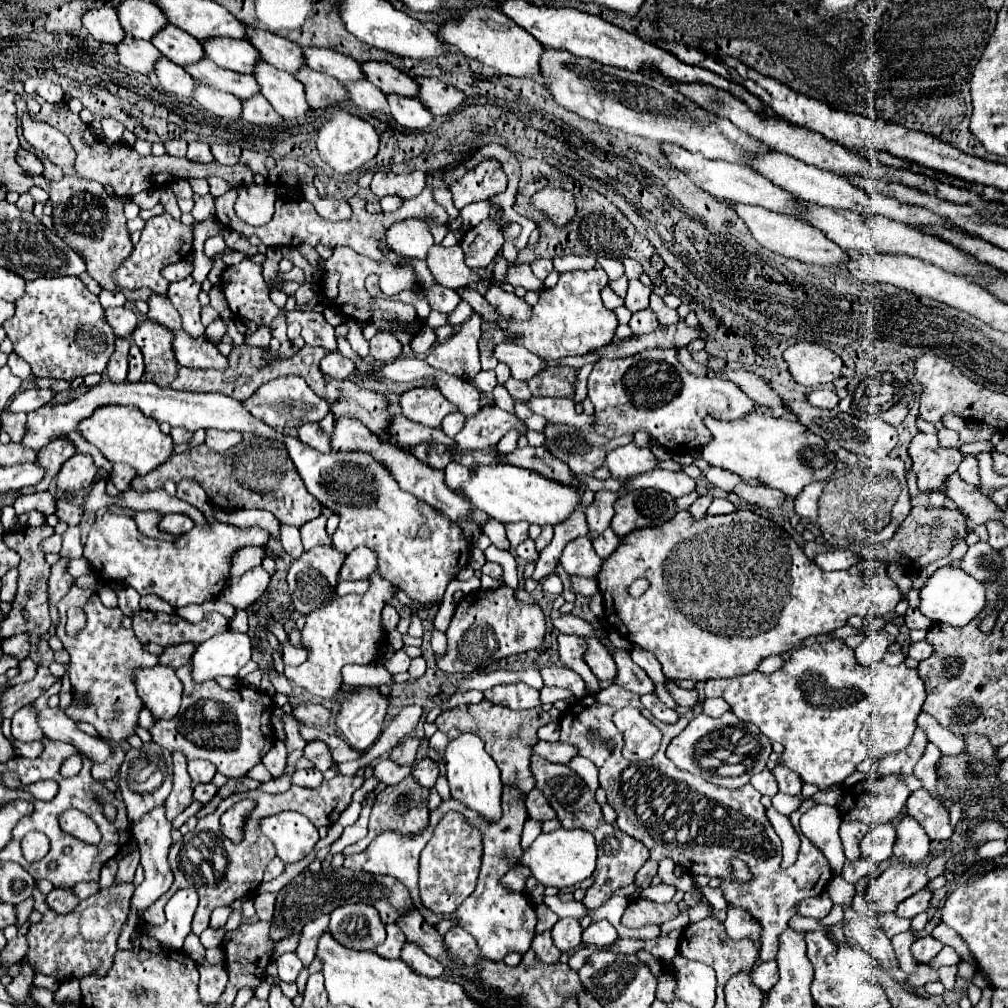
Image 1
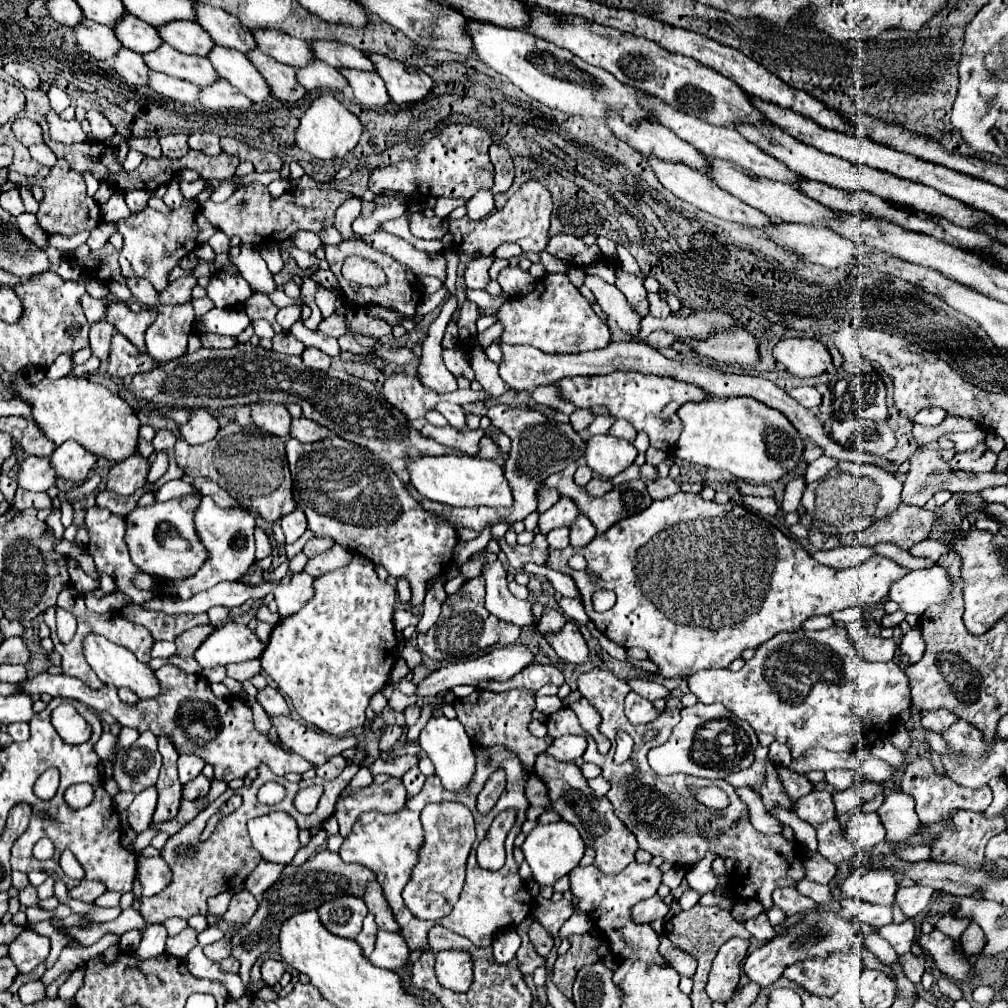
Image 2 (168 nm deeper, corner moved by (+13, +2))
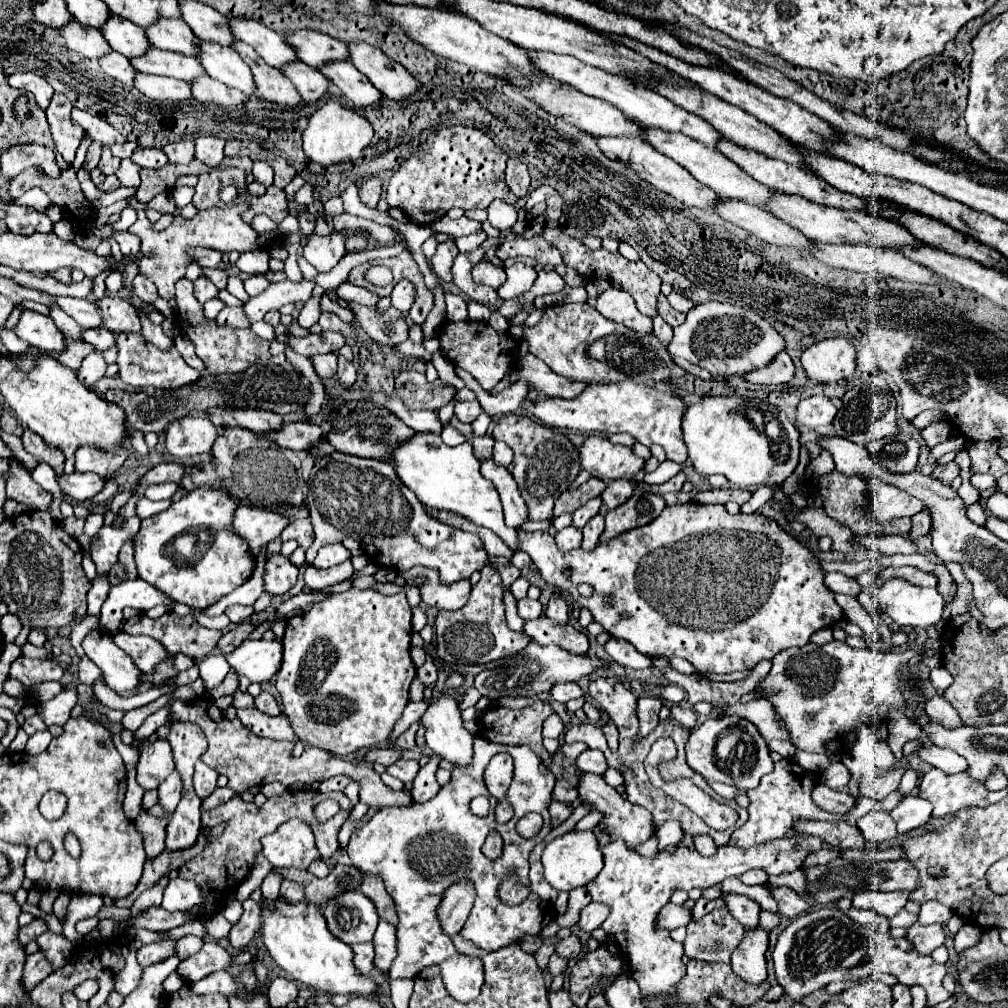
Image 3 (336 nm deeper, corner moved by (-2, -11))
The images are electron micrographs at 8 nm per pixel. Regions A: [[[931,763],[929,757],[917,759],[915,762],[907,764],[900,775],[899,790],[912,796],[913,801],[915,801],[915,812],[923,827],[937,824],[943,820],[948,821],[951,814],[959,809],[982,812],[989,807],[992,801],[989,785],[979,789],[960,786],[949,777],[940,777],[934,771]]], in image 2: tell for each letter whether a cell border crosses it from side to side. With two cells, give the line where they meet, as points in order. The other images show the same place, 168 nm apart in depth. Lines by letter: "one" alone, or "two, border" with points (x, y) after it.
A: one

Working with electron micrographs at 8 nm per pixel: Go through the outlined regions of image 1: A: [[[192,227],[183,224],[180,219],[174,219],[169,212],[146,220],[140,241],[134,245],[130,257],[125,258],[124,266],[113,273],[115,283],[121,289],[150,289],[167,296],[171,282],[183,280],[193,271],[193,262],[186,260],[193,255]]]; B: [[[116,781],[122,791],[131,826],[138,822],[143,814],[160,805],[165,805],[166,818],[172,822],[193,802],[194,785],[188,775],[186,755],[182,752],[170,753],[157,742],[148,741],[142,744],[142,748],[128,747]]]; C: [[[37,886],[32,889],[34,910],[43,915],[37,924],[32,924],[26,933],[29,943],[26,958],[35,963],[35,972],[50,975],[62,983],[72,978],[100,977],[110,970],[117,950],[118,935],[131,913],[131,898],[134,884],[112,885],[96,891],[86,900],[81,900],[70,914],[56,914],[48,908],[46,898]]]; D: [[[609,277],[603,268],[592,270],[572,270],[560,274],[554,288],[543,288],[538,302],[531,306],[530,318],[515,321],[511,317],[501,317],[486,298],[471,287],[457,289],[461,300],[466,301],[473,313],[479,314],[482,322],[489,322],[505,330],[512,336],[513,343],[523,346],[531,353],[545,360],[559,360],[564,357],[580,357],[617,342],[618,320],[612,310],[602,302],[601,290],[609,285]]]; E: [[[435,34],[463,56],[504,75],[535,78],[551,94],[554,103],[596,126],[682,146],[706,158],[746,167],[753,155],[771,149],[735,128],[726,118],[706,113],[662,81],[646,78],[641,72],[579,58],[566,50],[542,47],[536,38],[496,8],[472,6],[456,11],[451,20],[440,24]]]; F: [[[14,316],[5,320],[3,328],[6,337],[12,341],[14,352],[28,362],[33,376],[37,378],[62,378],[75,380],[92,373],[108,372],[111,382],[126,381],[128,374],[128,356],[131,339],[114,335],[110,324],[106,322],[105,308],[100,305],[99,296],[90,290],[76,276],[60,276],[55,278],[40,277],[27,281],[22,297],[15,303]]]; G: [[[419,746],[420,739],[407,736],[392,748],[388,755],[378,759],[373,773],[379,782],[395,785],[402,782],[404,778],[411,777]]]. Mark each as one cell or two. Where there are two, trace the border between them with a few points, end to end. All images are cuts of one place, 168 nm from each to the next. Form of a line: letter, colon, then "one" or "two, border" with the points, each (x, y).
A: two, border (185, 259), (182, 258), (174, 263), (169, 263), (160, 272), (170, 282)
B: two, border (171, 753), (172, 787), (165, 798), (165, 804)
C: one
D: one
E: two, border (545, 48), (538, 58), (538, 74), (534, 77)
F: two, border (116, 336), (113, 341), (113, 352), (109, 356), (105, 369)
G: two, border (386, 755), (396, 763), (412, 767)

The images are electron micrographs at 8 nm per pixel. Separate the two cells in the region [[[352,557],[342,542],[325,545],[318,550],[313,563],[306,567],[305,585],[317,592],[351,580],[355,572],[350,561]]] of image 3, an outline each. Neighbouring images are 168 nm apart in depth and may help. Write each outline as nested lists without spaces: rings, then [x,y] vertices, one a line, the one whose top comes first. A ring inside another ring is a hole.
[[[342,542],[325,545],[316,554],[311,565],[316,568],[332,568],[352,558],[352,554]]]
[[[350,560],[332,568],[316,568],[308,564],[304,571],[305,585],[311,587],[316,592],[328,589],[328,587],[334,587],[338,583],[351,580],[355,572],[352,566]]]

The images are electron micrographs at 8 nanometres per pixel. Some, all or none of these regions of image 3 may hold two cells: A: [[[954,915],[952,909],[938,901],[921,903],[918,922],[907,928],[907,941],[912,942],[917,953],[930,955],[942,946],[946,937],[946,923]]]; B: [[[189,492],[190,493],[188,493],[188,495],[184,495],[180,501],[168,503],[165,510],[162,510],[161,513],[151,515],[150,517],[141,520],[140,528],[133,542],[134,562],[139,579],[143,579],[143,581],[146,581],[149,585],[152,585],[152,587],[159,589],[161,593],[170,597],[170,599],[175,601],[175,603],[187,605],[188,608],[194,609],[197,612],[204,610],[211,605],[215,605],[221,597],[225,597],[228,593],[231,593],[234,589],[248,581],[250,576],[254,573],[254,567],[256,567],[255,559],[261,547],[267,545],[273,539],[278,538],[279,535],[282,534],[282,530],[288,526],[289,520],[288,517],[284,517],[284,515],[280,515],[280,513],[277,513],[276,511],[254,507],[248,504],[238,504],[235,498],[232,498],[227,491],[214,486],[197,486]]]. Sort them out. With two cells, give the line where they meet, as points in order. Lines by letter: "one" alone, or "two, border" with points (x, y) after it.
A: two, border (918, 922), (922, 924), (940, 922), (945, 925)
B: two, border (239, 504), (232, 514), (231, 528), (248, 544), (248, 551), (255, 558)

